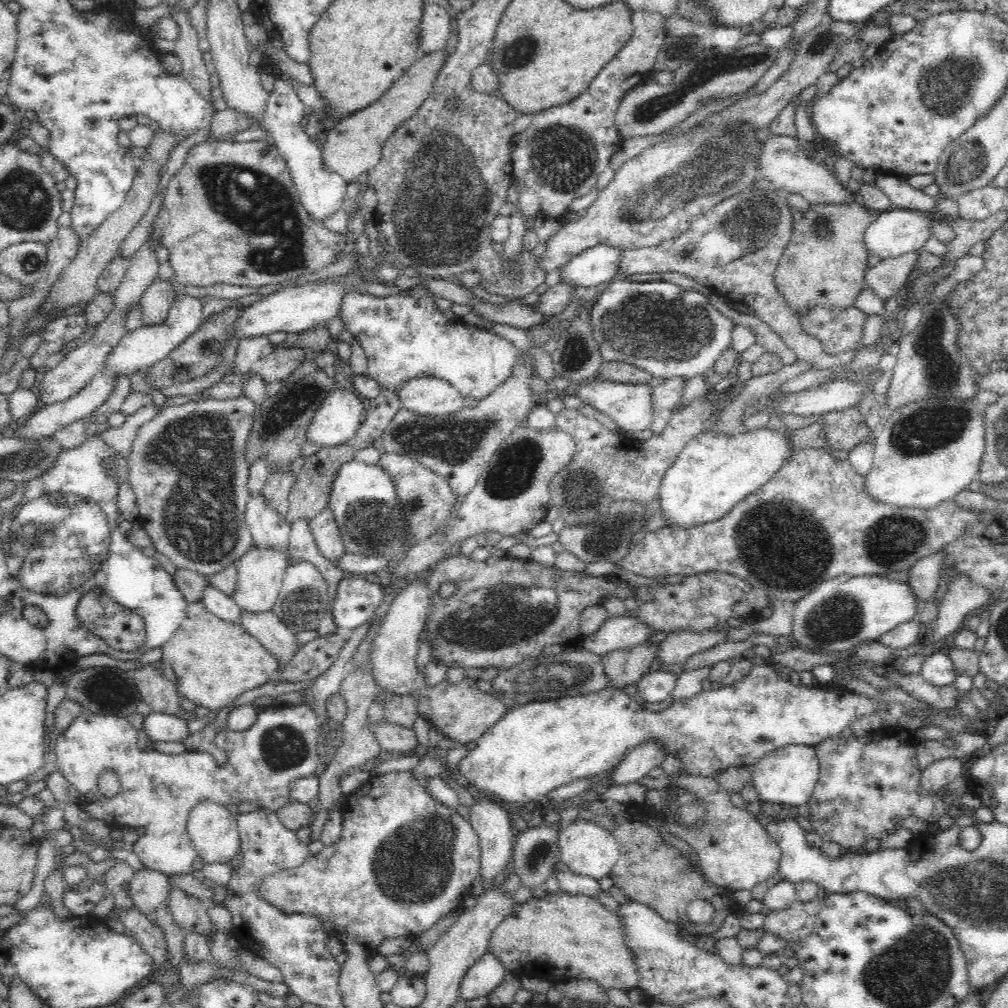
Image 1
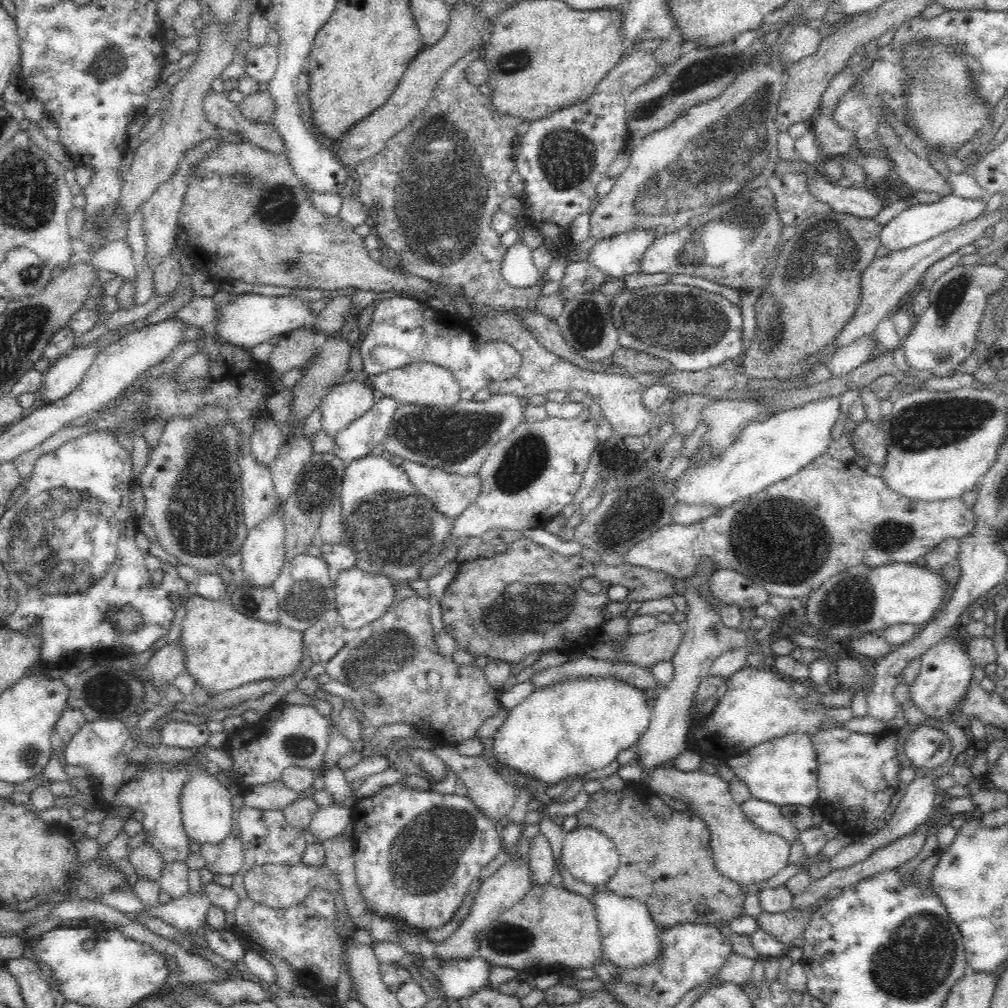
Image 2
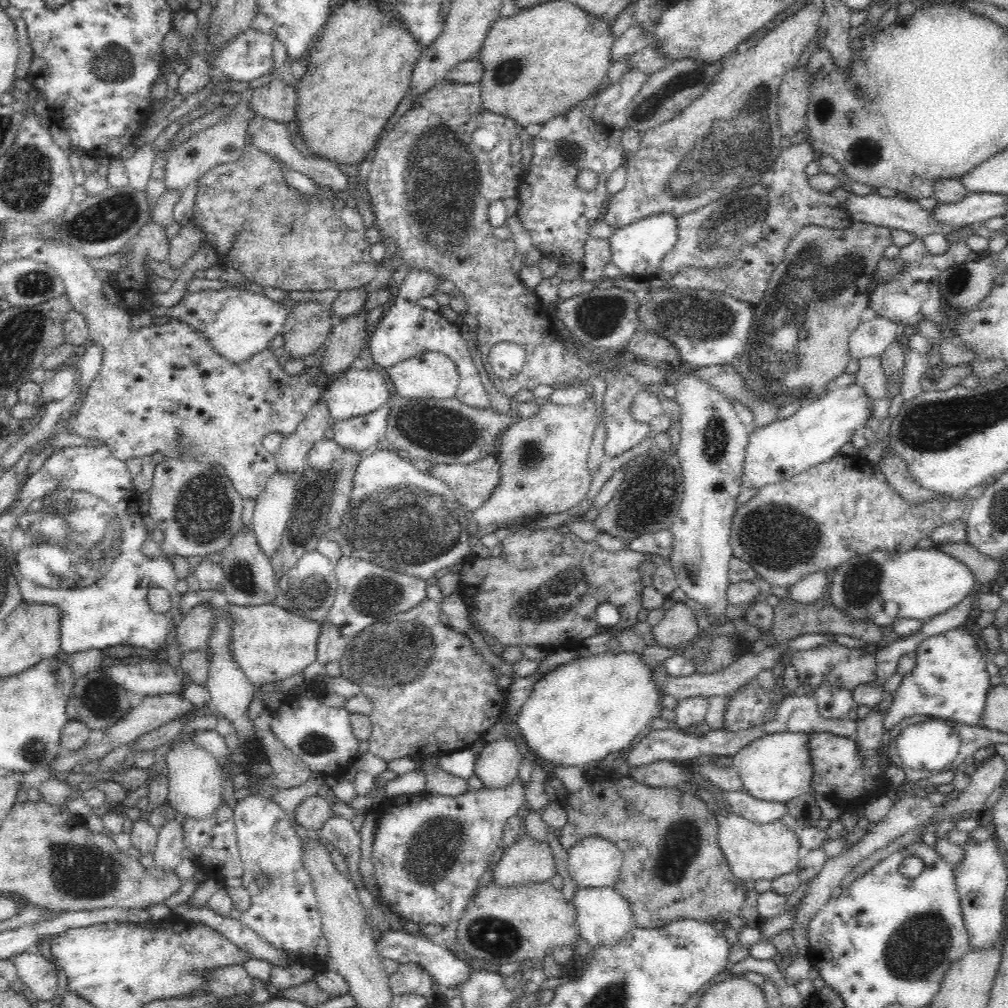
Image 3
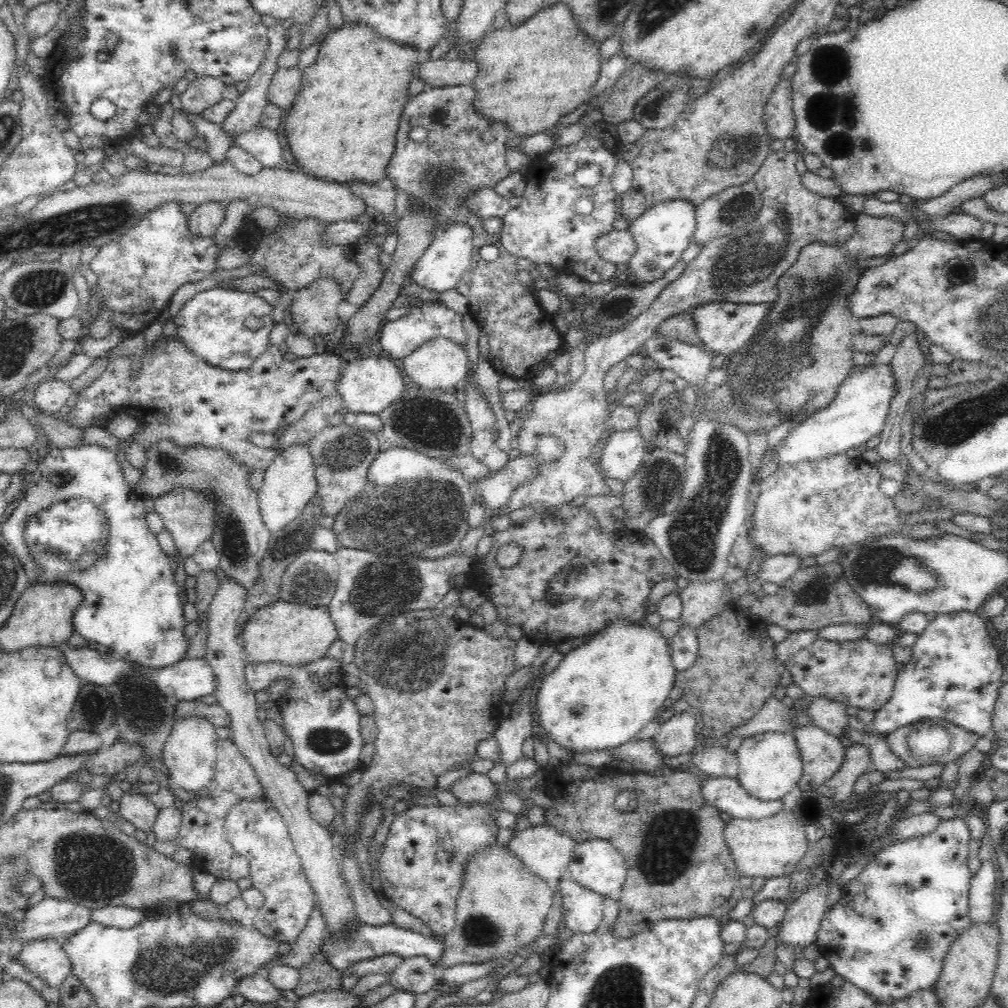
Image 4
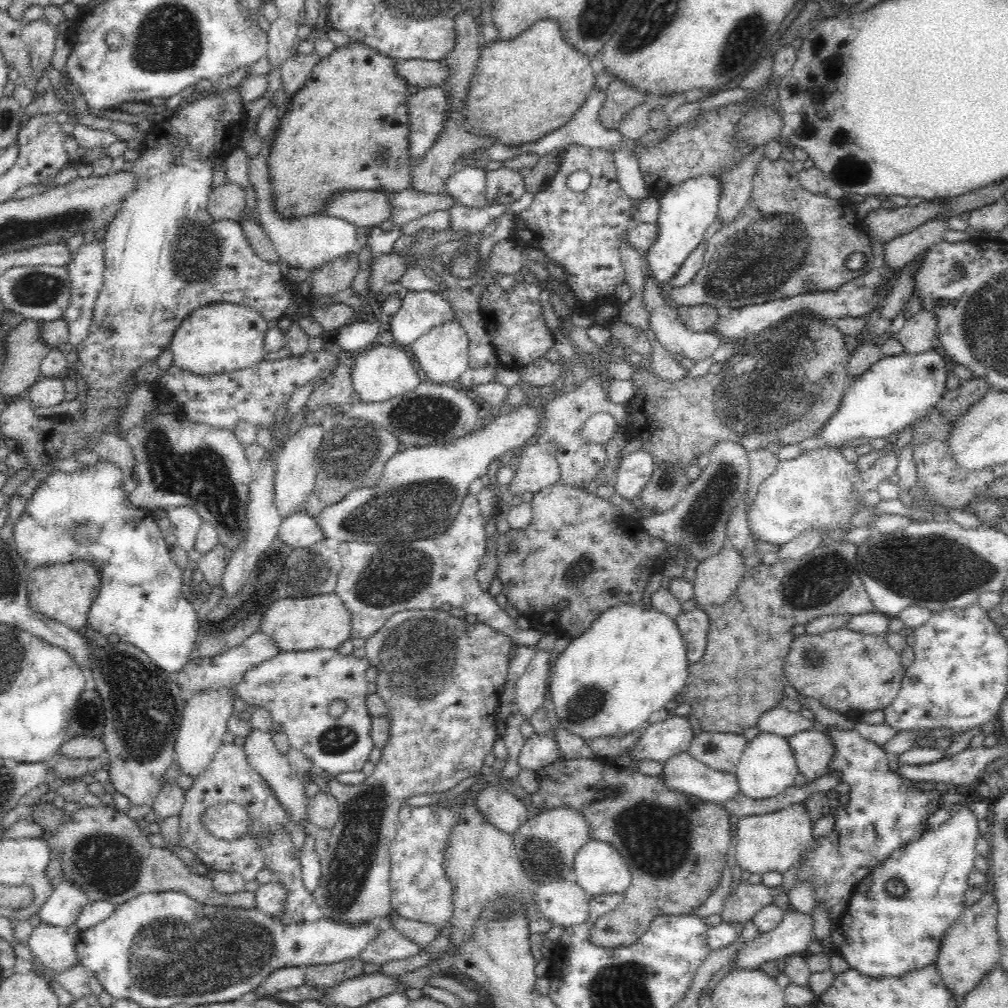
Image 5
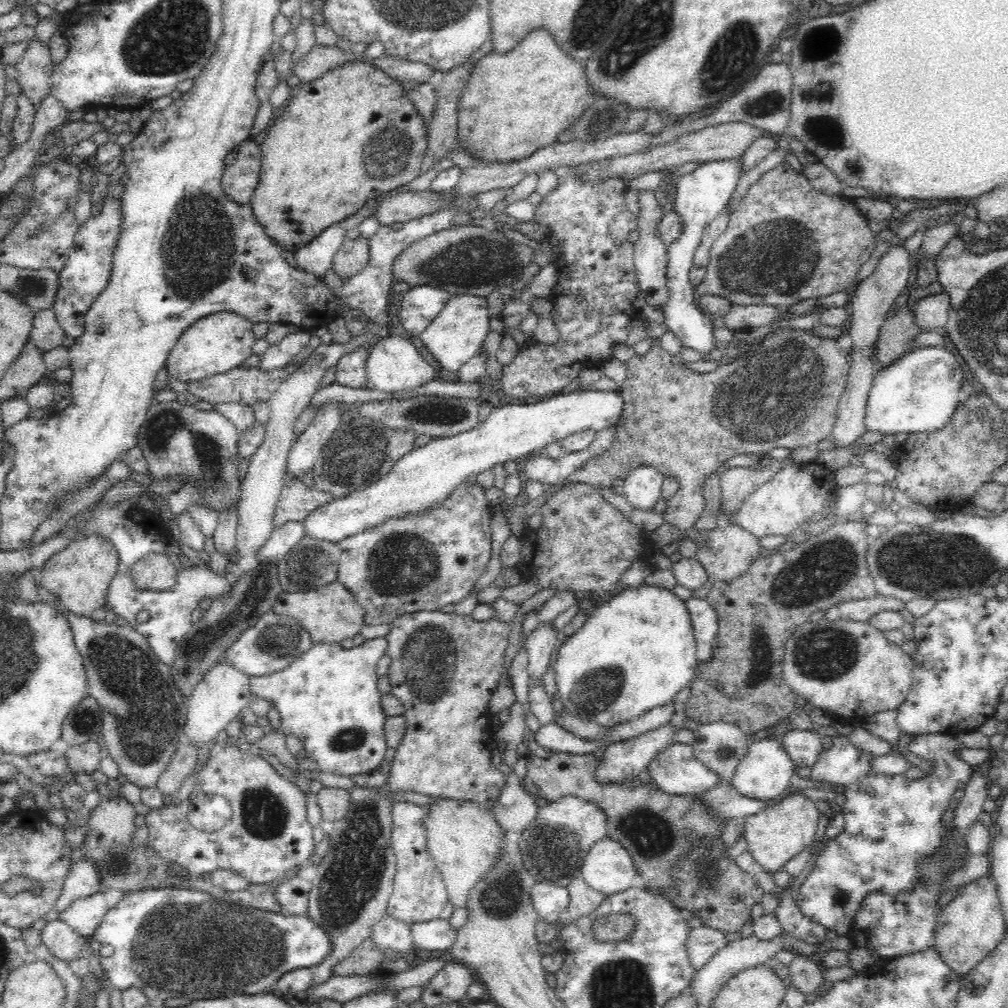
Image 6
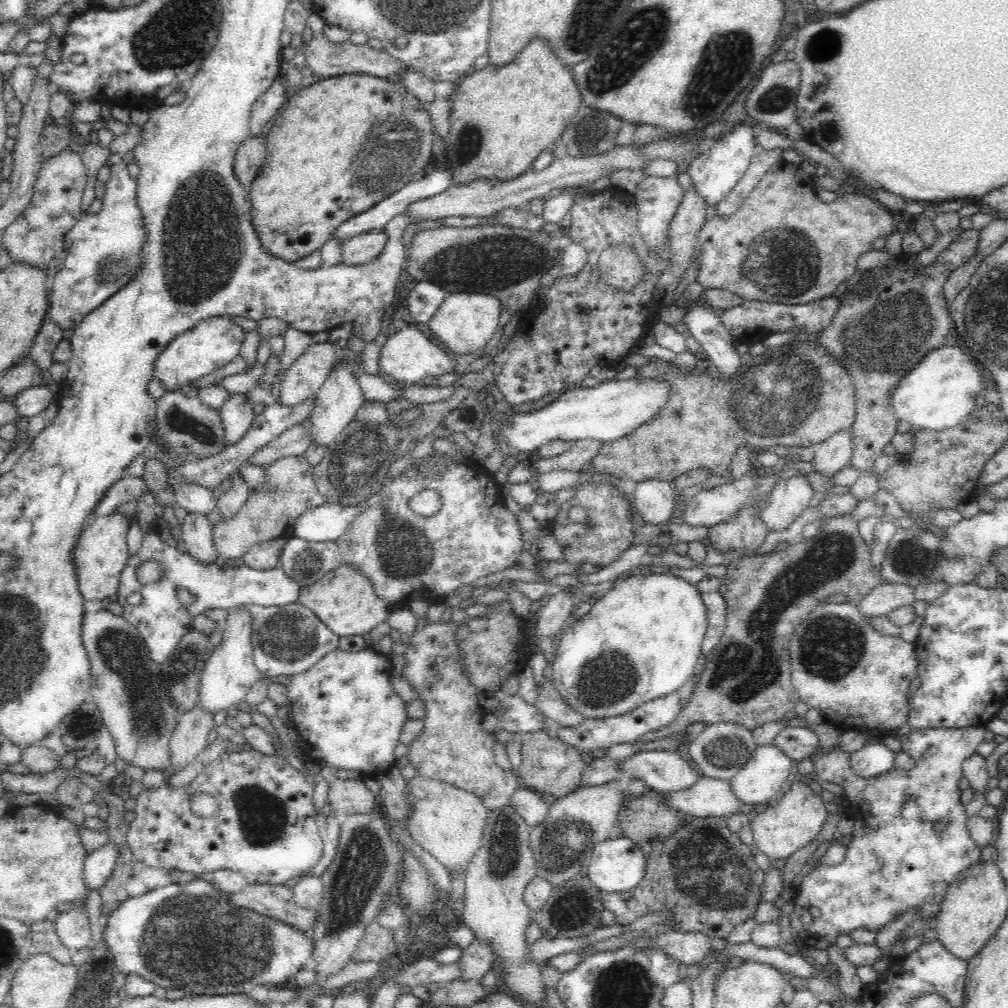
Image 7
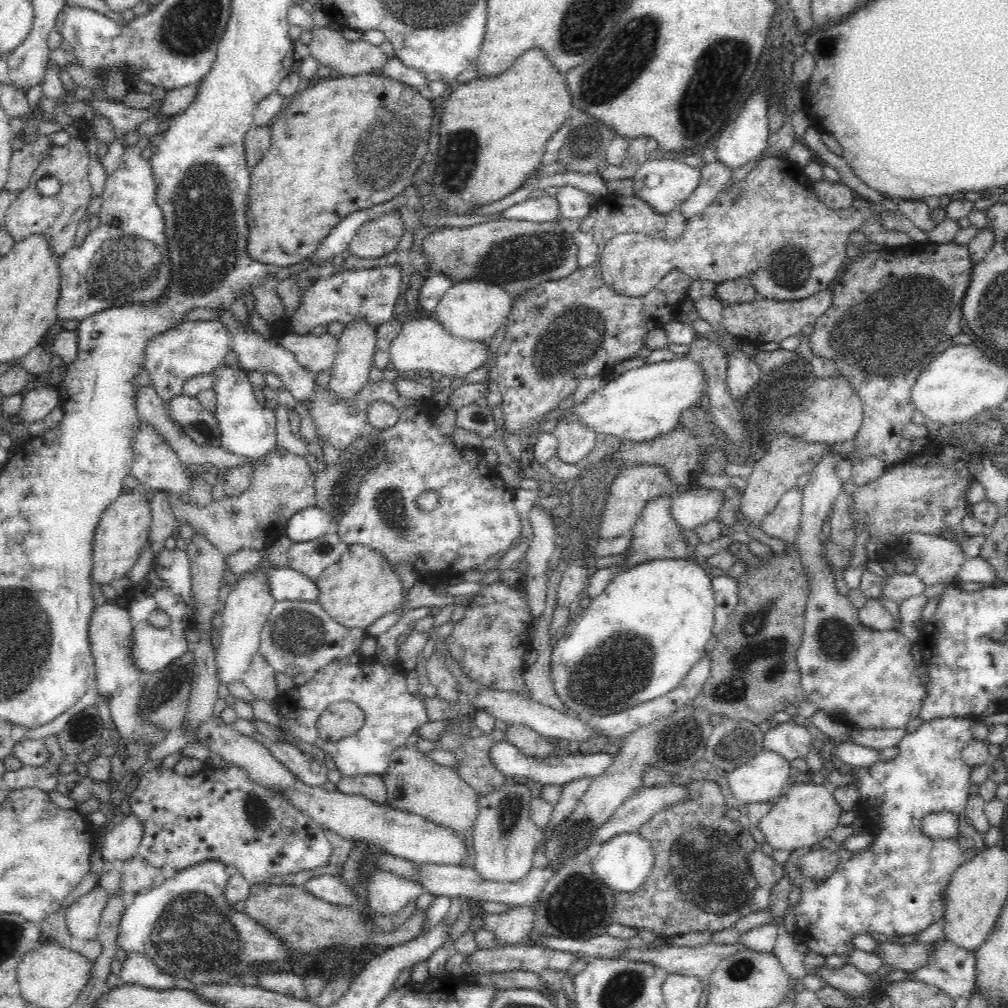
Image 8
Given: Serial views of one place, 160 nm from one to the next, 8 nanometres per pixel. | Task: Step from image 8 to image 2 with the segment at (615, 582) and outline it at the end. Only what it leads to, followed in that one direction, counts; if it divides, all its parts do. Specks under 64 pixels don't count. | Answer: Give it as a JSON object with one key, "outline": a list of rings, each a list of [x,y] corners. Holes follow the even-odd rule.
{"outline":[[[568,679],[536,689],[518,706],[509,710],[492,739],[494,763],[506,771],[518,772],[540,782],[557,784],[559,781],[608,766],[620,750],[633,747],[649,727],[651,711],[641,688],[624,681],[603,679]]]}

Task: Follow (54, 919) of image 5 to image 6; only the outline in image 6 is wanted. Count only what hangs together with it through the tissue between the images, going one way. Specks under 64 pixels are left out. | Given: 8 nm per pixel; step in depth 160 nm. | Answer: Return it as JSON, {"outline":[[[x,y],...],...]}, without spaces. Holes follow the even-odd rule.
{"outline":[[[81,860],[70,868],[70,873],[63,883],[62,893],[55,903],[54,909],[62,914],[72,902],[80,898],[88,898],[92,894],[101,892],[98,870],[92,862]]]}

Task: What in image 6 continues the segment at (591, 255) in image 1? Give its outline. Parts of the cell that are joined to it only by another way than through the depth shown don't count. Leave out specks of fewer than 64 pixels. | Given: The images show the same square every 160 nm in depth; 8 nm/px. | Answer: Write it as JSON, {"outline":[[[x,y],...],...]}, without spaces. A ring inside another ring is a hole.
{"outline":[[[717,160],[702,163],[691,173],[681,176],[676,180],[674,194],[674,204],[672,211],[676,211],[682,219],[682,232],[680,236],[670,242],[666,248],[666,280],[669,288],[667,305],[663,308],[663,314],[668,331],[676,335],[676,339],[682,343],[684,348],[694,349],[702,354],[708,354],[718,345],[713,336],[711,316],[698,310],[696,305],[696,294],[694,287],[690,284],[690,268],[693,265],[693,256],[701,243],[705,228],[724,209],[728,200],[736,188],[736,183],[740,178],[740,160]]]}

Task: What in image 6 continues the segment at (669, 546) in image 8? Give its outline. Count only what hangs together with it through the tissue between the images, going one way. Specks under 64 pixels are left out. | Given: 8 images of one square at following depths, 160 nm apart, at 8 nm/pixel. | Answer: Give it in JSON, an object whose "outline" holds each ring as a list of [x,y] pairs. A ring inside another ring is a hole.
{"outline":[[[639,465],[634,468],[621,485],[626,501],[634,508],[652,509],[654,502],[660,498],[664,478],[662,473],[650,465]]]}

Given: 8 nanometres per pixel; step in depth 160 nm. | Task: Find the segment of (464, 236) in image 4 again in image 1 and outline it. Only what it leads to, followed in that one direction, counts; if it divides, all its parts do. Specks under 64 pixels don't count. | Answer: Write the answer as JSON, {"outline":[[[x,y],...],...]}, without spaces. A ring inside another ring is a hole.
{"outline":[[[416,285],[388,296],[374,296],[369,293],[350,291],[341,300],[338,315],[343,329],[352,334],[355,342],[358,342],[366,353],[368,370],[365,376],[372,378],[380,387],[379,396],[369,399],[370,409],[367,410],[366,420],[359,424],[355,436],[351,439],[356,451],[372,446],[376,438],[384,435],[388,422],[392,421],[401,408],[400,397],[396,391],[408,380],[422,378],[422,376],[438,378],[454,386],[464,399],[480,400],[487,398],[496,387],[511,376],[513,365],[518,358],[516,347],[488,329],[480,329],[460,319],[450,321],[444,315],[444,310],[436,304],[435,297],[435,294],[432,294],[427,288]]]}

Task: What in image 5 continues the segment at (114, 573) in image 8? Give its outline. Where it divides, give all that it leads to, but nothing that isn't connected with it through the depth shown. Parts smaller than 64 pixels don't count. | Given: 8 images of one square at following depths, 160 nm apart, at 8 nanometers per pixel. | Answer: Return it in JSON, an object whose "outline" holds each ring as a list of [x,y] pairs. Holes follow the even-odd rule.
{"outline":[[[74,561],[61,565],[42,565],[29,571],[26,586],[28,607],[70,630],[78,631],[86,625],[92,600],[100,590],[98,569],[90,561]]]}

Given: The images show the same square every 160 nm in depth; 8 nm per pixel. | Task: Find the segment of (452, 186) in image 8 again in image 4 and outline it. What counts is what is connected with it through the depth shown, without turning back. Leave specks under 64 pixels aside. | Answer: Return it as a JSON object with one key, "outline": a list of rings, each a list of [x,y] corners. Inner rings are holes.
{"outline":[[[552,3],[520,23],[509,22],[501,28],[488,30],[474,47],[473,56],[477,62],[477,75],[472,82],[475,109],[493,122],[505,123],[517,141],[540,132],[552,131],[560,116],[586,103],[591,88],[599,79],[601,43],[580,30],[577,22],[566,3]]]}

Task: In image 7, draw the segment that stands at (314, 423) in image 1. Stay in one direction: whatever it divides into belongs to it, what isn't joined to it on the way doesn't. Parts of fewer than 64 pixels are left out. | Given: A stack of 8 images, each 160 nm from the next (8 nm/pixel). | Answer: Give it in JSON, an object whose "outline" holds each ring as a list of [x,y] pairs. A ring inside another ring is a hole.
{"outline":[[[413,324],[387,338],[379,357],[380,374],[391,376],[396,385],[407,386],[432,381],[441,375],[454,372],[453,358],[450,358],[452,352],[446,352],[438,344],[434,344],[422,331],[422,328]]]}

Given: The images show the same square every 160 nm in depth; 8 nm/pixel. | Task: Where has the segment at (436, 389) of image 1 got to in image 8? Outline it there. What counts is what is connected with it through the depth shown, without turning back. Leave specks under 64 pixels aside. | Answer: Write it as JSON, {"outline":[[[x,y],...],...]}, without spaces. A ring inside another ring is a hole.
{"outline":[[[463,280],[453,283],[439,300],[433,313],[444,330],[455,338],[482,342],[489,341],[502,324],[506,324],[510,311],[510,293],[498,285],[484,283],[482,280]]]}

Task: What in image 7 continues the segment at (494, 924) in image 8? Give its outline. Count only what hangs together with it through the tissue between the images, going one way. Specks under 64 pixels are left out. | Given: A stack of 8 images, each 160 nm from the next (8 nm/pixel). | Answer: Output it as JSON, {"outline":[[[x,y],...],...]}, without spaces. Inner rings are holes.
{"outline":[[[476,939],[468,947],[461,948],[459,960],[460,978],[452,981],[479,981],[486,972],[496,967],[493,947],[486,941]]]}

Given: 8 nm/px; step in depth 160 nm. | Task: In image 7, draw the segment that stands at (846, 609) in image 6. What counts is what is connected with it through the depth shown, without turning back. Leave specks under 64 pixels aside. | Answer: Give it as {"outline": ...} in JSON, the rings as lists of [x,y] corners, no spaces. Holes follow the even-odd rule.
{"outline":[[[880,583],[873,588],[864,598],[854,604],[861,616],[868,621],[872,618],[888,615],[891,610],[911,605],[914,602],[914,589],[906,584]]]}

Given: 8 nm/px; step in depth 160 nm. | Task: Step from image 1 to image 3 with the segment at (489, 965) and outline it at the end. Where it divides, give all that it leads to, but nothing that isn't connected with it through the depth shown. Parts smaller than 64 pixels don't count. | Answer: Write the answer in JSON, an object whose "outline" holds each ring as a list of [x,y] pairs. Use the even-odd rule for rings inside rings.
{"outline":[[[399,928],[383,932],[382,938],[378,941],[377,950],[382,959],[388,958],[399,964],[420,965],[438,982],[443,991],[462,986],[469,979],[473,970],[471,964],[456,956],[449,948],[441,948],[438,944],[426,939],[426,937],[414,936]]]}

